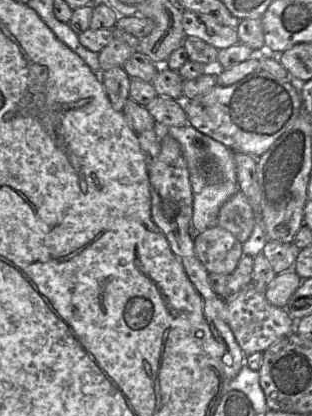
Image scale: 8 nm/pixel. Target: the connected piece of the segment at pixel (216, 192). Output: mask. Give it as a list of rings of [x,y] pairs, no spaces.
[[[189,124],[158,129],[163,129],[165,133],[171,135],[181,145],[184,152],[193,192],[192,225],[195,232],[202,232],[216,226],[221,206],[239,191],[234,151]]]

